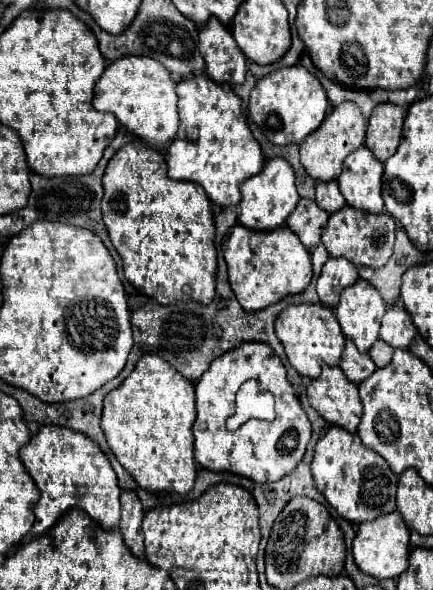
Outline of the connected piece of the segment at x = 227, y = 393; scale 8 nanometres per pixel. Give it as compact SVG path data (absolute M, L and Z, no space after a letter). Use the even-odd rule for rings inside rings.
M241 344L239 348L219 356L219 360L211 362L211 368L201 376L201 380L197 380L195 394L195 460L205 470L233 472L257 484L267 484L285 478L303 460L307 442L311 438L311 422L293 394L285 366L281 364L279 356L267 348L267 344ZM247 380L259 380L261 388L275 396L275 420L265 422L251 419L237 432L231 432L227 430L225 422L235 414L235 394Z

